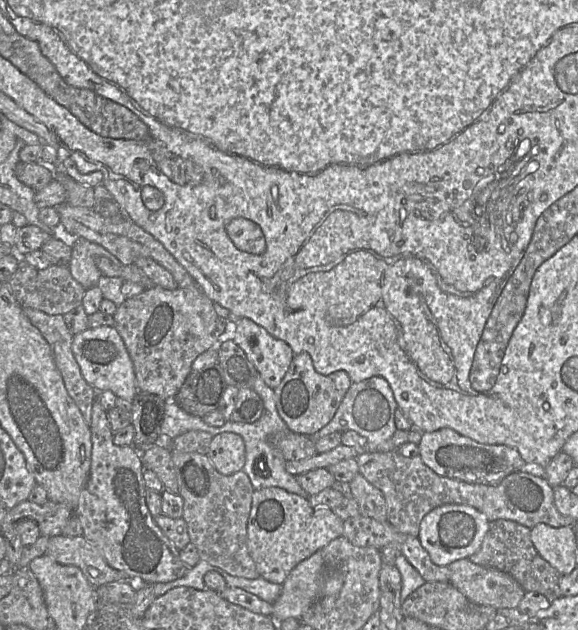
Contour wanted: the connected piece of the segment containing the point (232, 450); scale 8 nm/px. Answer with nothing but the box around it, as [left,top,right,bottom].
[206,432,246,475]

